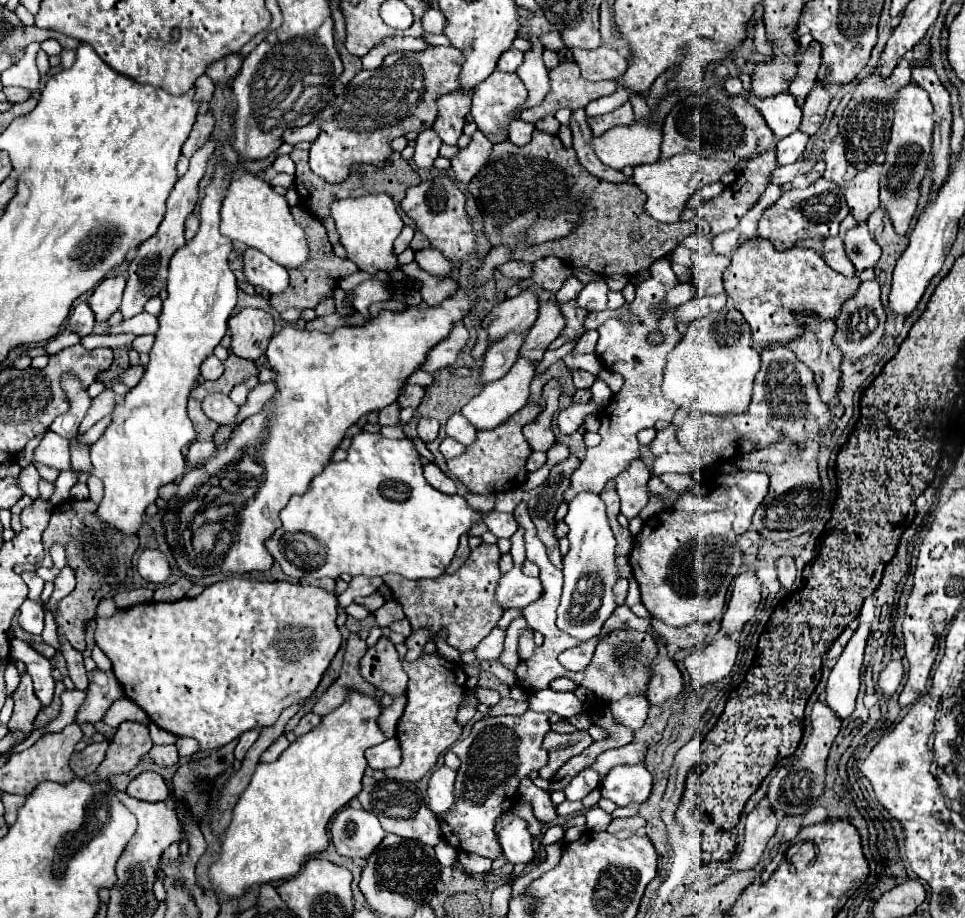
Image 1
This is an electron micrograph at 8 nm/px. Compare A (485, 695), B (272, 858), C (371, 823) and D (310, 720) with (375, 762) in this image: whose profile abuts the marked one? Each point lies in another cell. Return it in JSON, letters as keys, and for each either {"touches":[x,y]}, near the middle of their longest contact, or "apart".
{"A":"apart","B":{"touches":[370,747]},"C":"apart","D":"apart"}

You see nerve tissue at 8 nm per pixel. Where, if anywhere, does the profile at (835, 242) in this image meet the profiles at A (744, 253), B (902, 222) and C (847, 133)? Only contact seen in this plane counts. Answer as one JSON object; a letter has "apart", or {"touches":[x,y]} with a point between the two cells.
{"A":{"touches":[835,270]},"B":"apart","C":"apart"}

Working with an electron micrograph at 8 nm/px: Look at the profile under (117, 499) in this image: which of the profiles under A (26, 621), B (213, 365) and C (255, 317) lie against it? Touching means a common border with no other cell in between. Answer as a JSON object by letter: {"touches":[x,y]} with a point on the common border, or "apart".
{"A":"apart","B":{"touches":[201,364]},"C":{"touches":[227,322]}}

